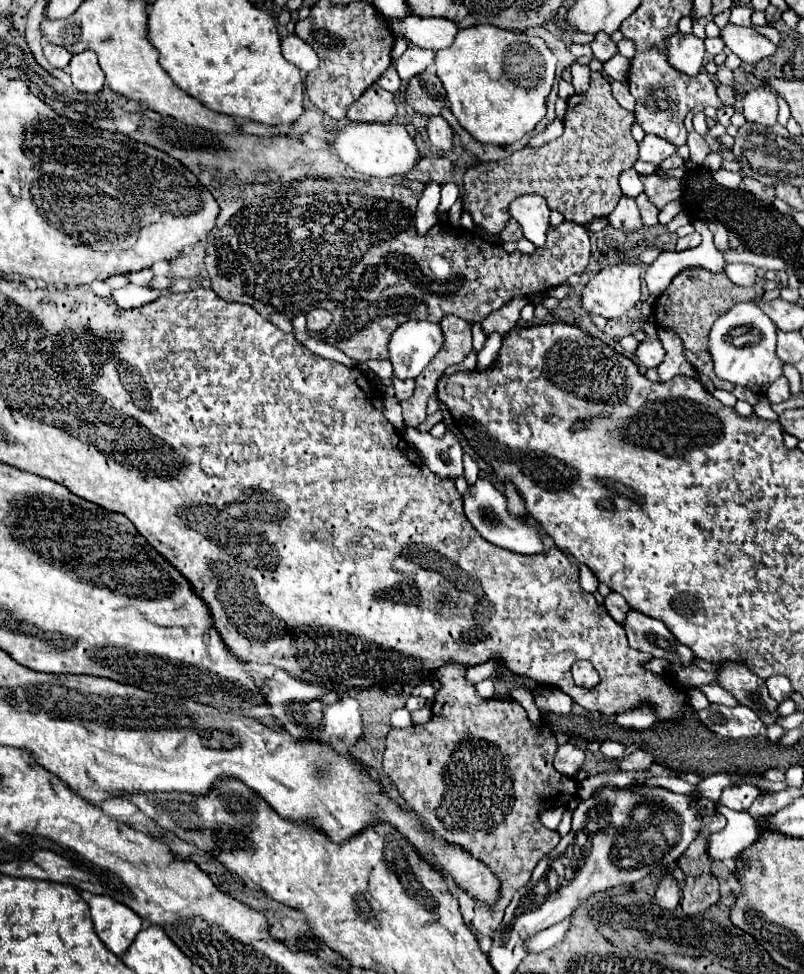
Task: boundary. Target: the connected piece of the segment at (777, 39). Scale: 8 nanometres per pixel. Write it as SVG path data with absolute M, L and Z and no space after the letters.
M752 24L752 27L760 34L769 38L769 40L771 40L776 46L781 44L781 35L772 25L767 24L765 26L755 26Z

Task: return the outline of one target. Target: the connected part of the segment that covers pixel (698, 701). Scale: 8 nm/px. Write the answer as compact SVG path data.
M698 687L689 688L687 700L695 711L699 711L701 708L707 708L707 706L709 706L709 700L705 700L705 694L701 694L701 690L699 690Z

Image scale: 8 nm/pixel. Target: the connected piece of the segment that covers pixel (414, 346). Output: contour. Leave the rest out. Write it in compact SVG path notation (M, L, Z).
M409 320L401 324L389 338L389 360L397 378L415 378L441 350L441 326L425 320Z

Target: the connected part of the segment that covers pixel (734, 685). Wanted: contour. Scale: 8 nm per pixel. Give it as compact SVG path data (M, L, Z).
M737 662L721 664L719 684L729 690L739 704L749 706L753 712L757 712L765 726L771 726L777 722L777 718L781 718L781 714L777 712L779 702L769 696L765 680L757 678L745 666Z

